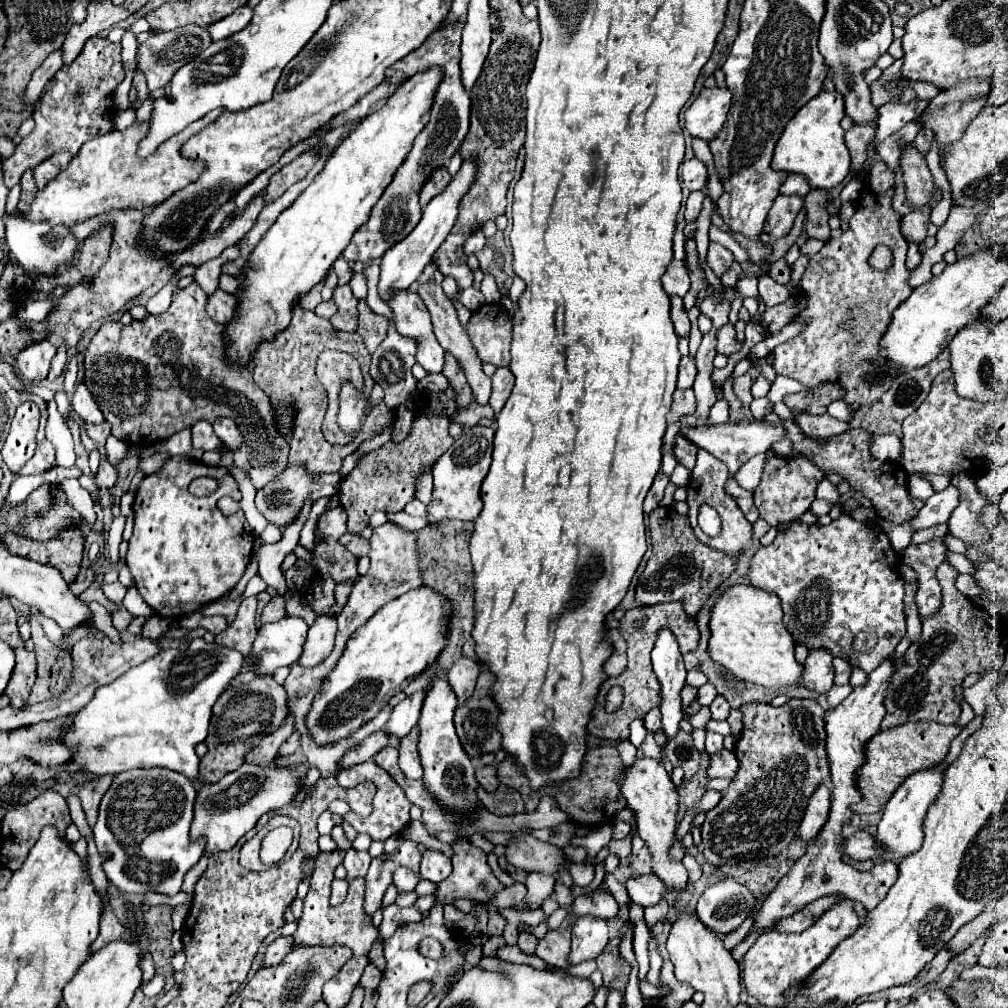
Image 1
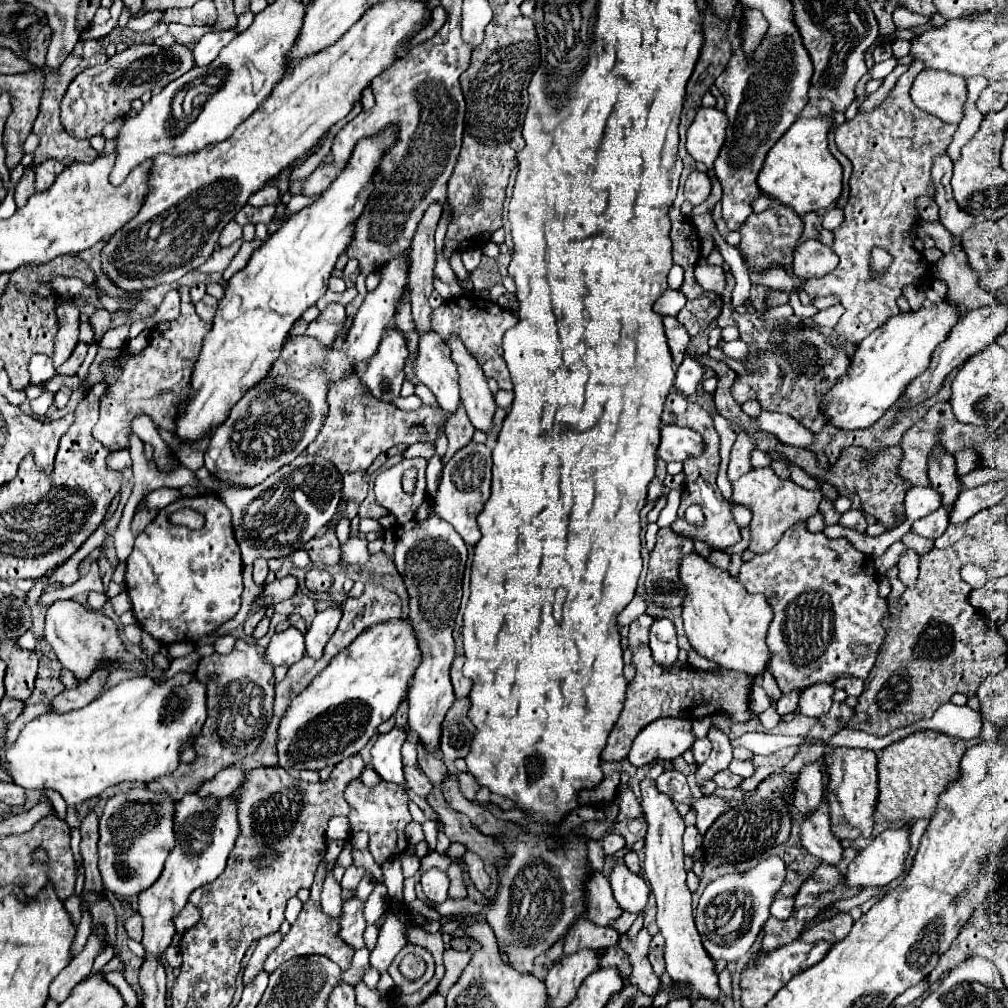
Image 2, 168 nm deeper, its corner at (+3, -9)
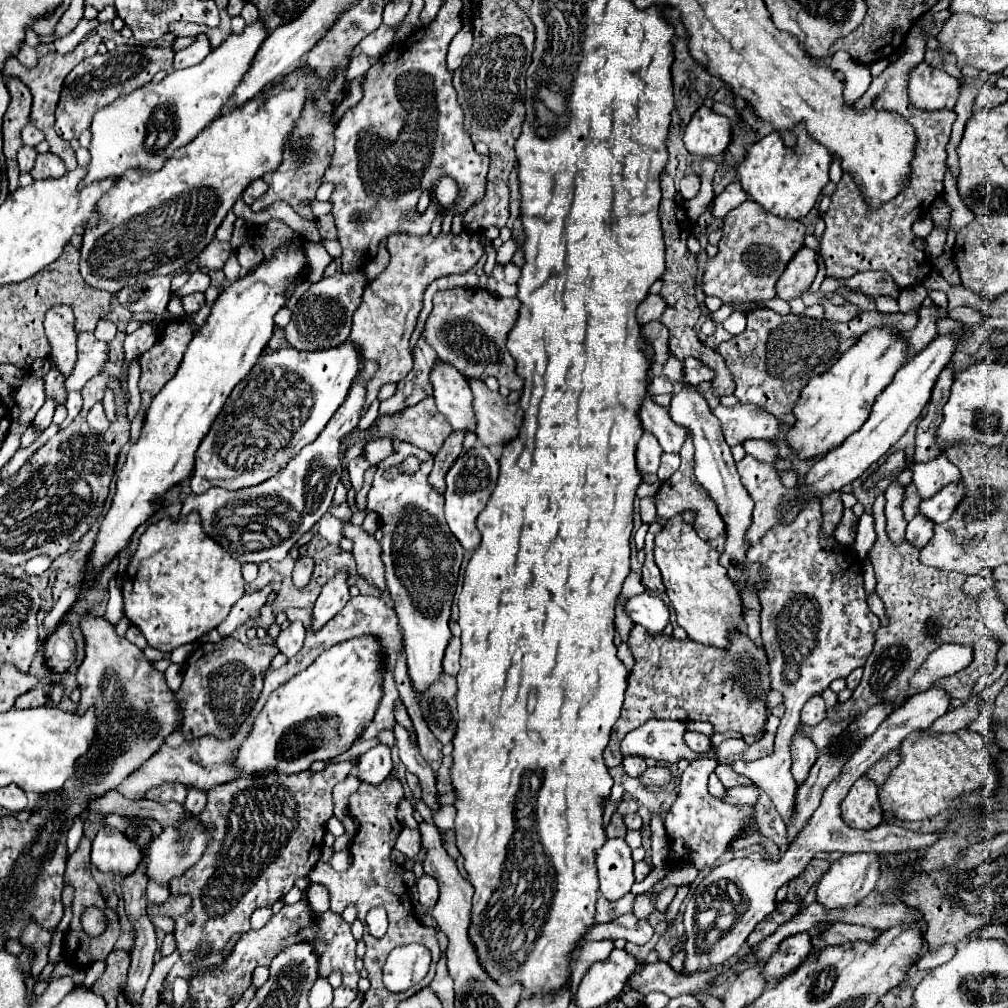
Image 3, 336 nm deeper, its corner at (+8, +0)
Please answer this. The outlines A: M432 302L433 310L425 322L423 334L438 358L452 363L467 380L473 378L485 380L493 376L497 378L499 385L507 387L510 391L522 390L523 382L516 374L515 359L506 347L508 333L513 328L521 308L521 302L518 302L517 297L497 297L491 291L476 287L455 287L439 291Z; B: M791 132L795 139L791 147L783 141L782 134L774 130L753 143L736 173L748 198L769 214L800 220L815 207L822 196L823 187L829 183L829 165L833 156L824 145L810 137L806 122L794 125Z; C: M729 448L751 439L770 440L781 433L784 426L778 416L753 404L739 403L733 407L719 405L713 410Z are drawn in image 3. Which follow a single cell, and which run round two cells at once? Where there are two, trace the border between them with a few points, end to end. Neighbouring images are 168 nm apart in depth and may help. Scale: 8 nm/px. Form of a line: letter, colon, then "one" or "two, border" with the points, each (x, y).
A: one
B: one
C: one

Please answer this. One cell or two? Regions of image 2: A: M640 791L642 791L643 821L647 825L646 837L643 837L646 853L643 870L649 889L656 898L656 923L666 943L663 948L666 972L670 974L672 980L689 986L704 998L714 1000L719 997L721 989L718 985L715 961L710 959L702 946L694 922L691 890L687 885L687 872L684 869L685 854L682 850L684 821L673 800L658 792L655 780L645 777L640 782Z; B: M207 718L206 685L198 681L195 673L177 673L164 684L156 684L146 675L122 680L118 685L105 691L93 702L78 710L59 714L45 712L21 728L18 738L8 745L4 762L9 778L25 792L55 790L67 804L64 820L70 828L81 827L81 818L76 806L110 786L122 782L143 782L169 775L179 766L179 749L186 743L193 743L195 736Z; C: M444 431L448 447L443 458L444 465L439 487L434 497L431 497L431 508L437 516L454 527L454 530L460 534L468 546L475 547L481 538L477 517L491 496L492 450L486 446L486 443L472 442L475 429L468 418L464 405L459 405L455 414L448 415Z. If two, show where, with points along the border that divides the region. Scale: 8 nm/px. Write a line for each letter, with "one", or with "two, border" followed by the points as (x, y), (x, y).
A: one
B: one
C: two, border (471, 441), (458, 449), (444, 462)

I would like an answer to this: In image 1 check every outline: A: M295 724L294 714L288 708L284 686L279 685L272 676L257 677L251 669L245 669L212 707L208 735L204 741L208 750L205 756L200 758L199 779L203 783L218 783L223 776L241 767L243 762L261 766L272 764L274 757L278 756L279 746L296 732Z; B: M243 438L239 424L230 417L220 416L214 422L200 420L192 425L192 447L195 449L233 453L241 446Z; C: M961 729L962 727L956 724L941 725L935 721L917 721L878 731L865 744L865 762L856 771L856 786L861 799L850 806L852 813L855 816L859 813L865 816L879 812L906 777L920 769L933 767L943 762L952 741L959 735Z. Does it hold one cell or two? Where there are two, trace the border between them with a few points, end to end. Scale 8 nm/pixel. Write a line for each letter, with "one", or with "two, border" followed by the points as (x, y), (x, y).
A: two, border (290, 713), (273, 732), (267, 735), (245, 756), (246, 761)
B: two, border (212, 422), (212, 429), (225, 450)
C: one

